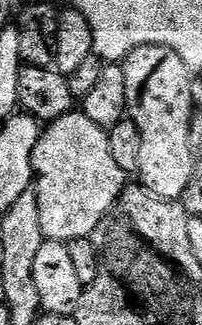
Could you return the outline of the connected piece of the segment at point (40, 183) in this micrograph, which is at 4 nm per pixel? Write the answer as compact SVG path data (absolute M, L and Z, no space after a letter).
M82 112L61 116L40 133L31 172L41 232L52 242L75 244L78 238L96 233L125 185L125 171L113 160L110 133Z

